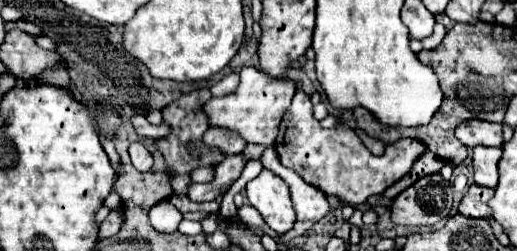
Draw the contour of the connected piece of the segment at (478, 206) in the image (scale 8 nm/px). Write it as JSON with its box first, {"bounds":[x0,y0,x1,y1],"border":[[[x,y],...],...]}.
{"bounds":[460,184,494,220],"border":[[[472,184],[468,188],[468,192],[464,194],[462,202],[460,202],[460,214],[470,216],[470,218],[488,218],[492,220],[492,210],[488,208],[488,200],[494,196],[492,188],[482,188]]]}

